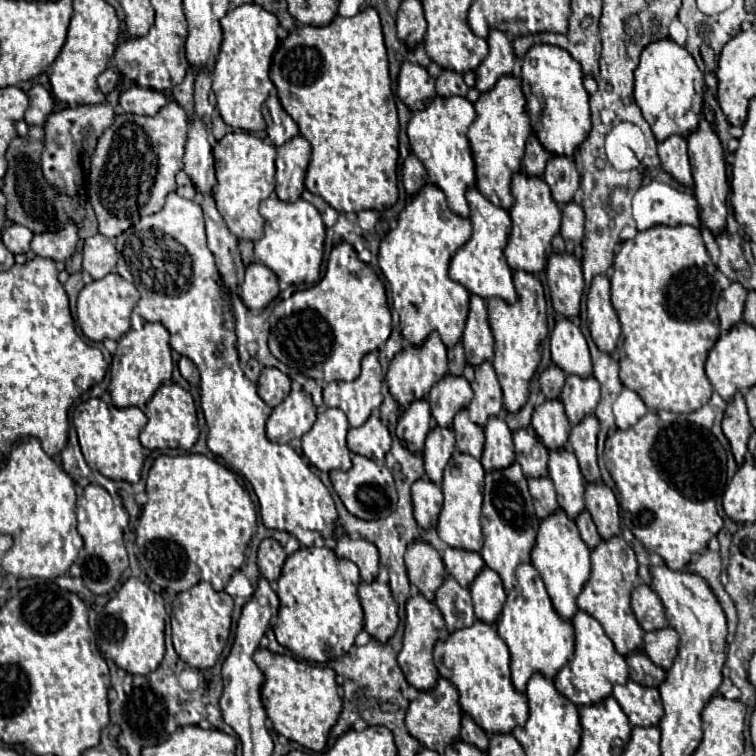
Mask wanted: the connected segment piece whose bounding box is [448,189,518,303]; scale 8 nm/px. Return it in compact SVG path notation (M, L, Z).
M468 189L466 197L468 197L468 203L470 203L472 237L452 257L448 275L450 275L452 281L464 285L470 295L478 295L486 301L492 299L492 297L498 297L498 299L504 299L506 303L514 303L518 299L518 295L514 291L512 271L510 271L508 263L506 263L506 257L504 257L504 247L508 243L510 229L512 229L510 215L504 209L492 205L478 189Z

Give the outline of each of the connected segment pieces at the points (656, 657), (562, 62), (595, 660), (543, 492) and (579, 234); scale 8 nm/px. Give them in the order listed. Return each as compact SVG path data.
M672 627L650 631L644 635L644 651L648 653L650 661L654 661L654 665L662 667L664 671L670 669L670 665L674 663L678 645L680 637Z
M534 45L522 63L522 91L526 99L530 95L538 95L542 99L542 109L548 117L530 117L532 131L540 145L550 155L564 155L574 157L572 153L582 145L588 137L592 123L590 123L590 107L588 107L588 93L584 89L584 73L578 61L570 57L564 49L554 45Z
M578 611L572 619L574 631L576 631L576 649L574 659L566 663L566 667L556 675L554 685L558 693L562 693L566 699L570 699L574 705L598 705L602 697L612 695L612 687L616 683L624 685L628 681L628 665L624 657L614 649L612 641L604 633L602 625L588 613Z
M538 477L538 479L530 479L528 481L530 487L530 495L534 501L534 509L536 509L536 517L542 521L546 517L550 517L552 513L558 511L558 503L556 503L556 491L554 485L548 477Z
M566 203L562 207L562 231L560 231L560 235L572 247L578 247L582 243L582 239L584 239L584 211L580 205Z

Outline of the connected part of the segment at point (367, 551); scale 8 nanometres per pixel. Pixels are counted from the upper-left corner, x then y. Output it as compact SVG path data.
M342 535L336 539L336 547L334 553L338 557L350 559L358 565L360 569L360 577L366 583L372 583L378 577L378 549L376 545L370 545L370 541L366 539L352 539L348 535Z

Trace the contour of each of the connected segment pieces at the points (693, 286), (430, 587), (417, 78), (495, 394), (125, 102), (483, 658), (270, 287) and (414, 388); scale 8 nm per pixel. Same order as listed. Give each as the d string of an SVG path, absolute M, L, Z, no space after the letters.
M656 225L654 229L638 231L638 235L620 245L614 255L614 273L610 277L612 305L622 323L620 379L624 387L636 391L650 411L690 413L710 401L712 385L704 373L704 363L714 341L720 337L716 303L722 293L718 283L718 267L706 253L700 229L692 225Z
M414 541L408 547L404 559L410 583L416 585L416 589L428 601L434 601L434 589L438 589L438 585L442 585L446 579L446 569L438 551L428 543Z
M406 61L398 77L398 97L410 111L418 111L422 105L426 105L426 97L436 97L434 79L430 79L422 65Z
M490 361L476 369L472 391L474 399L468 405L468 415L478 427L484 427L490 417L498 417L502 411L502 389Z
M132 87L120 95L120 107L134 115L156 115L166 103L166 97L154 89Z
M476 621L472 627L460 629L456 633L452 633L446 641L436 643L434 647L434 663L438 669L438 675L448 679L460 693L460 707L462 711L488 735L490 733L510 733L514 727L524 725L526 717L528 717L528 703L524 693L518 693L512 685L510 679L510 651L506 647L506 643L500 639L500 635L496 633L494 625Z
M250 263L246 267L246 275L240 285L240 297L248 309L264 309L278 293L278 277L272 269L262 263Z
M432 333L422 347L414 347L414 345L408 345L404 347L390 363L388 367L388 373L386 373L386 381L388 381L388 387L390 387L390 395L396 399L396 403L406 409L406 405L410 405L410 401L416 401L416 399L426 399L430 389L442 379L446 377L446 371L448 371L448 365L446 365L446 347L440 339L438 333Z

